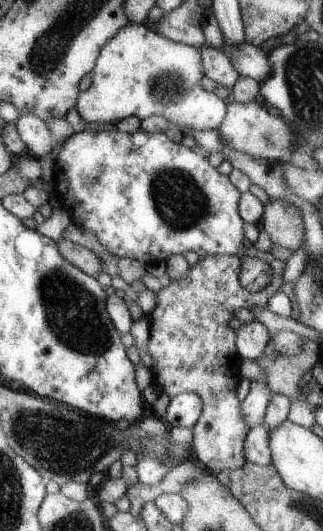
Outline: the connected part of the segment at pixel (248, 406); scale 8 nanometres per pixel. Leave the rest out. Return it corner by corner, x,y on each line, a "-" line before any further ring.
252,381
250,391
244,401
242,401
242,413
244,413
244,423
248,428
258,425
265,425
265,413
274,393
268,387
268,383

